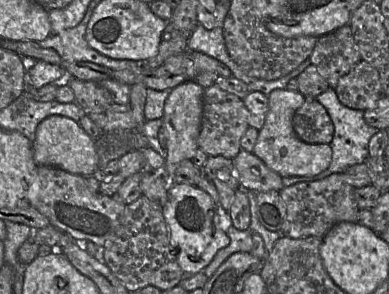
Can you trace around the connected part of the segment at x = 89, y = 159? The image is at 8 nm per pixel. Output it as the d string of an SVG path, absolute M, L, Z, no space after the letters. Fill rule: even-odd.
M51 115L40 122L32 150L34 162L38 166L58 168L84 177L97 175L99 172L99 156L95 141L79 123L65 116Z

